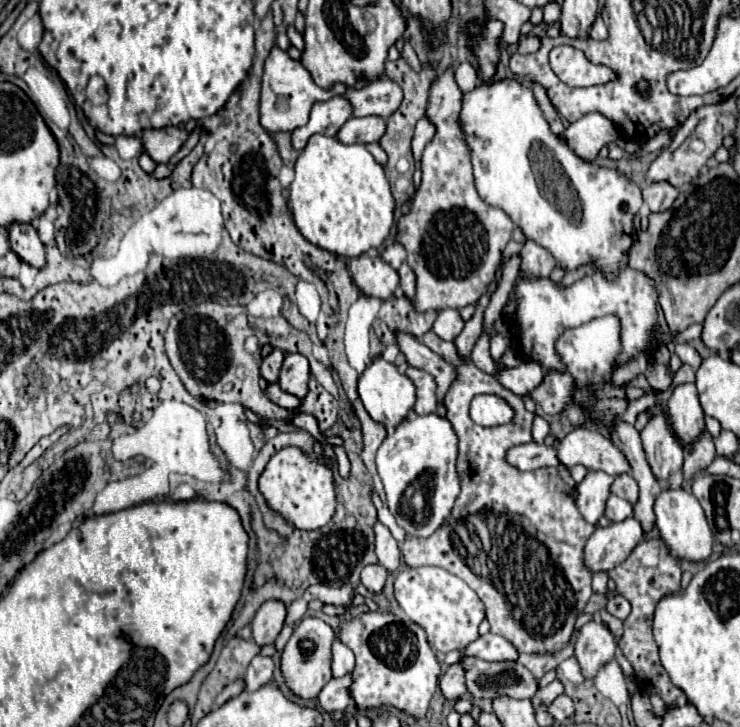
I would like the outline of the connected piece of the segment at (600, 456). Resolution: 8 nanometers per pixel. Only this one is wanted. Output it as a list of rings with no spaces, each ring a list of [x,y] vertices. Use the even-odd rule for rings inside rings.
[[[576,428],[556,444],[556,450],[558,460],[564,462],[564,466],[568,468],[582,464],[588,470],[602,470],[610,476],[630,472],[626,456],[596,430]]]

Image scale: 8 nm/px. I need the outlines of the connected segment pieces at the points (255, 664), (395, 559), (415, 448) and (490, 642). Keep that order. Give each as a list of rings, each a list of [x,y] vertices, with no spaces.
[[[254,656],[248,670],[246,670],[246,690],[254,692],[258,688],[262,688],[266,682],[272,680],[272,674],[274,674],[274,660],[270,656]]]
[[[380,520],[374,524],[374,534],[376,534],[378,562],[388,572],[396,572],[398,566],[400,566],[400,548],[398,548],[398,542],[394,540],[394,536],[390,534],[390,530]]]
[[[438,414],[406,418],[392,436],[384,438],[376,454],[376,466],[390,512],[408,536],[430,536],[448,518],[460,494],[456,458],[458,436],[450,420]]]
[[[492,632],[480,636],[476,642],[472,642],[466,648],[468,656],[476,656],[488,662],[500,662],[500,660],[516,660],[518,652],[516,646],[508,640],[504,640],[504,636],[496,636]]]

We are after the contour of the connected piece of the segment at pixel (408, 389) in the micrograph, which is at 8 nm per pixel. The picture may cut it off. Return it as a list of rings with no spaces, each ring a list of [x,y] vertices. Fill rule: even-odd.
[[[376,356],[372,360],[372,364],[364,370],[364,374],[358,378],[358,394],[360,394],[368,414],[376,422],[382,422],[386,428],[396,428],[406,418],[408,410],[414,406],[414,400],[416,400],[412,380],[408,376],[400,374],[392,362],[382,360],[382,356]]]

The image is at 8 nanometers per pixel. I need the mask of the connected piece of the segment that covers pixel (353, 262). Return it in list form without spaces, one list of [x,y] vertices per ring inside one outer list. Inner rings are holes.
[[[362,254],[358,258],[350,258],[348,268],[354,284],[366,296],[386,300],[394,294],[398,286],[398,272],[378,256]]]

